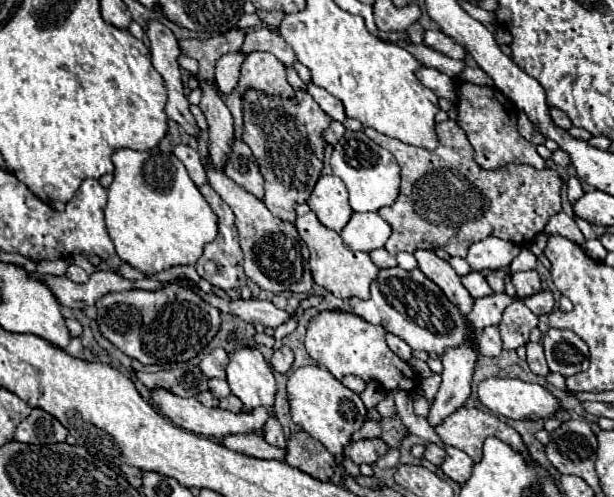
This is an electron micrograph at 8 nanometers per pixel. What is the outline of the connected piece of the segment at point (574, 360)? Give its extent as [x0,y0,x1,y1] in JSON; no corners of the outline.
[542,328,590,376]

